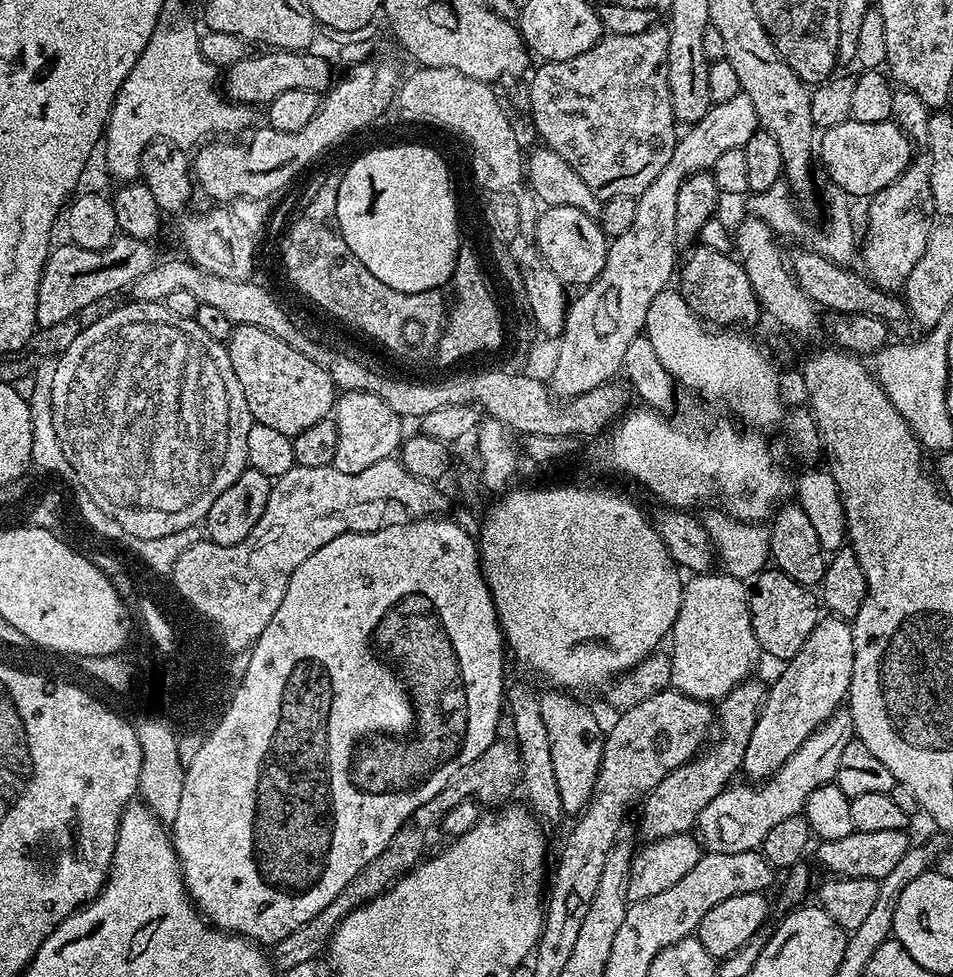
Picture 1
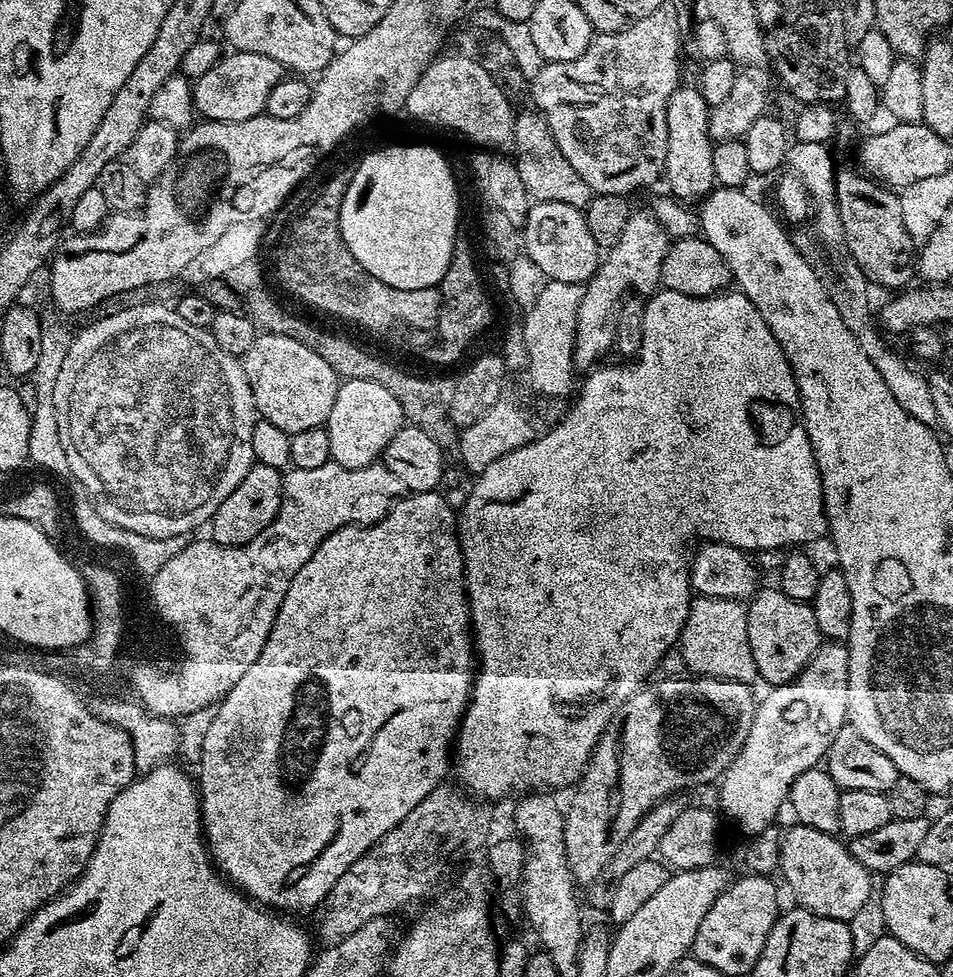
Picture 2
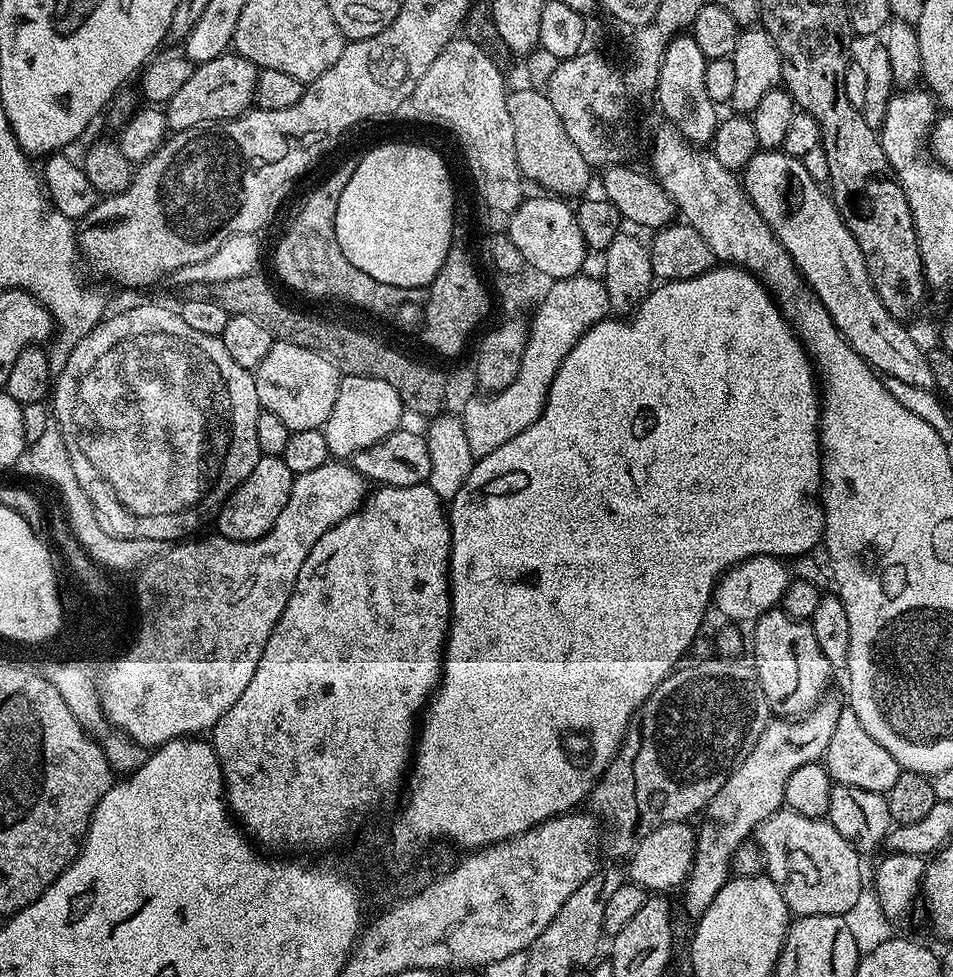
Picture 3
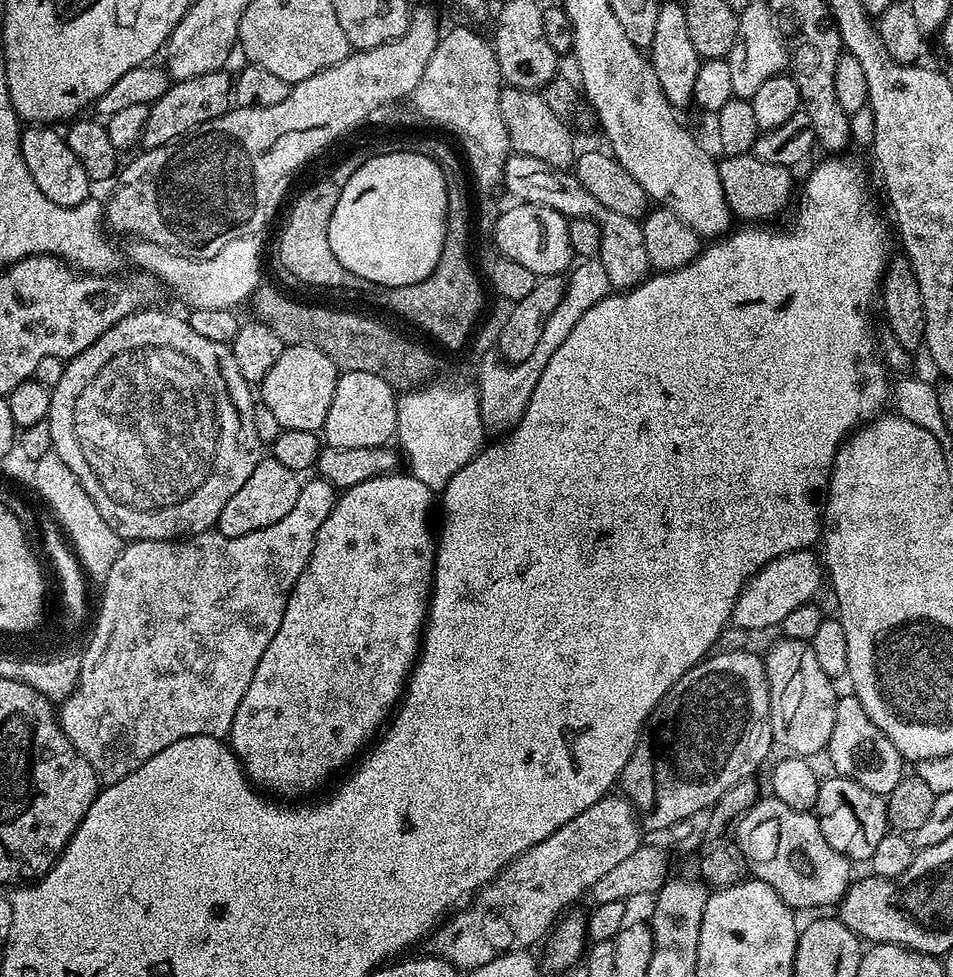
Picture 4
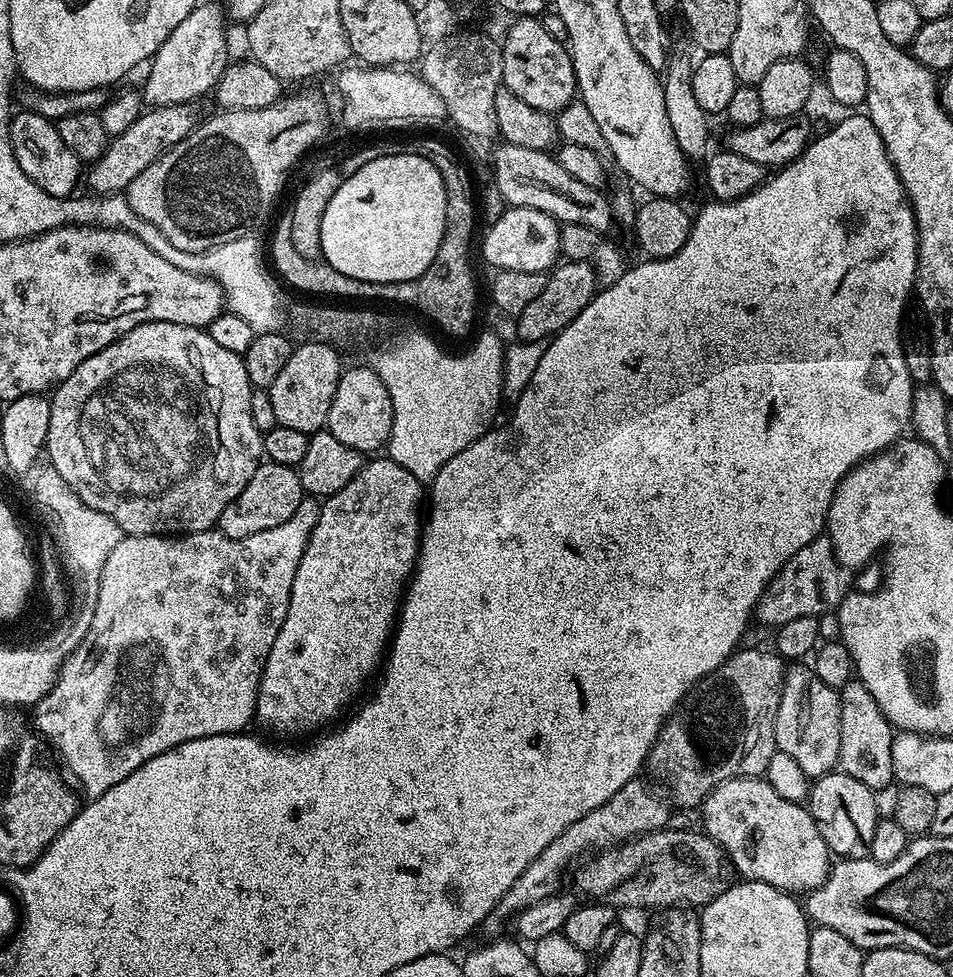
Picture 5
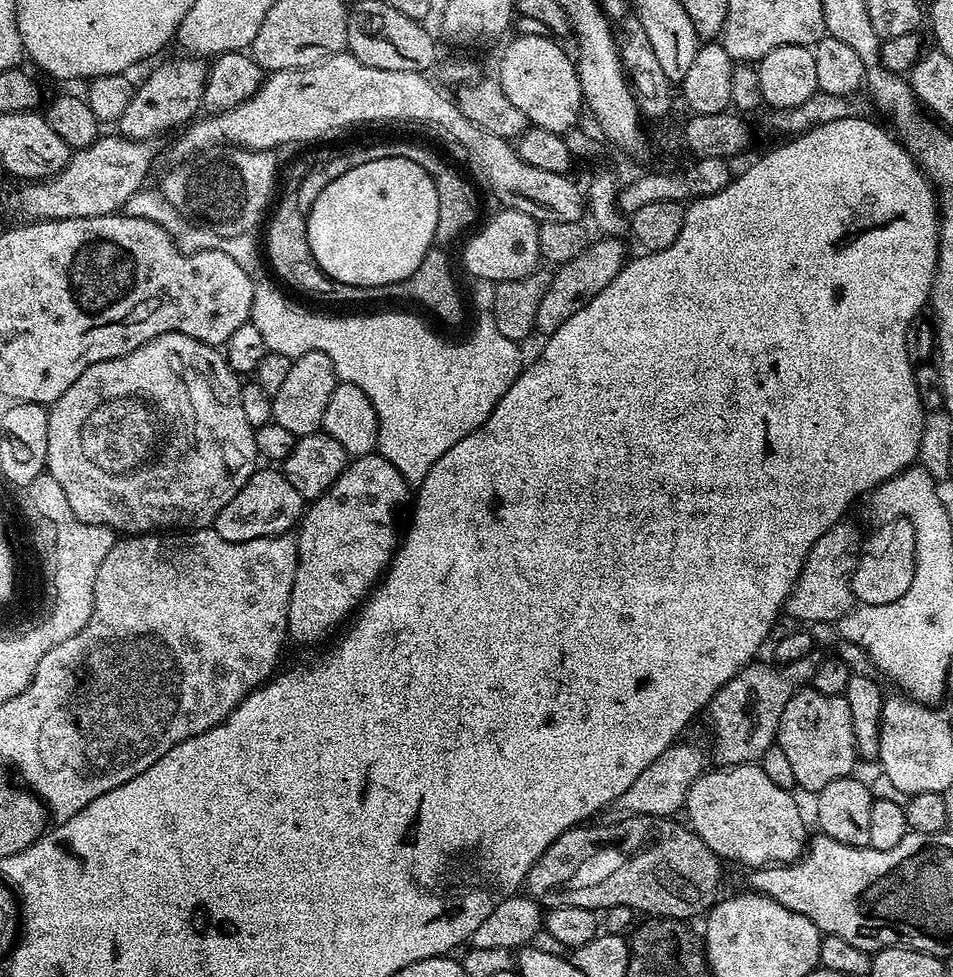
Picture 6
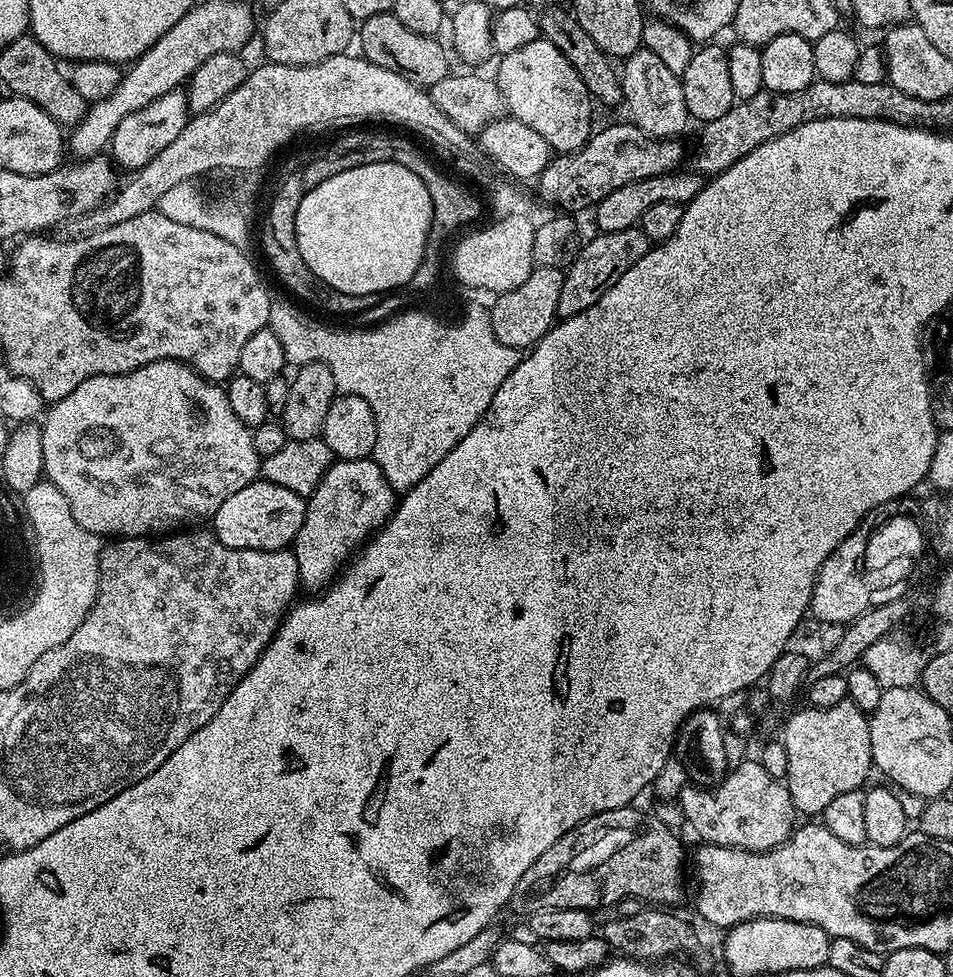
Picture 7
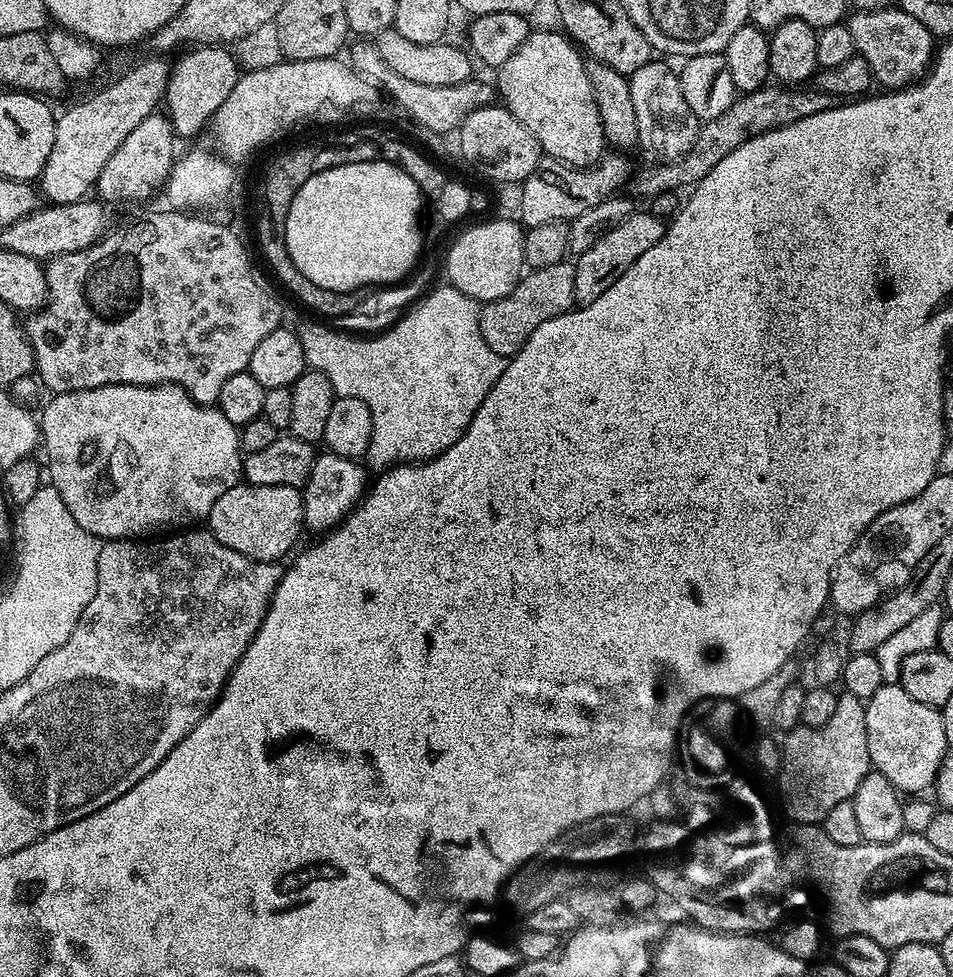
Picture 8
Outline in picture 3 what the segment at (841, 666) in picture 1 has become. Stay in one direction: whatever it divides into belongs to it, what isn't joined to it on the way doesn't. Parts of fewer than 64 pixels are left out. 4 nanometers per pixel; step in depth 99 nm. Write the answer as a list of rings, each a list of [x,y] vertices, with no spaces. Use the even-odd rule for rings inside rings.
[[[825,698],[806,716],[769,719],[754,750],[750,750],[744,761],[737,764],[730,778],[726,778],[722,790],[710,798],[703,817],[705,820],[700,828],[698,824],[695,829],[696,849],[692,868],[682,885],[686,915],[698,918],[706,914],[710,902],[714,902],[714,894],[718,894],[732,876],[734,850],[738,850],[738,846],[755,833],[762,821],[785,807],[786,781],[790,774],[794,774],[798,766],[817,763],[823,757],[826,746],[830,746],[841,707],[841,701]]]

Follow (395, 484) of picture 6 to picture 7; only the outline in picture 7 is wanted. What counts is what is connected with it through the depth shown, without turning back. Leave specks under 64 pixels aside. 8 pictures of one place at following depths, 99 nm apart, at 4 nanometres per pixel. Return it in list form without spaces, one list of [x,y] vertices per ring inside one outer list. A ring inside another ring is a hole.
[[[371,458],[337,459],[332,463],[320,480],[320,485],[313,490],[307,501],[304,521],[294,541],[294,555],[298,562],[301,581],[305,585],[308,583],[312,588],[318,587],[319,584],[327,585],[337,575],[336,564],[343,562],[344,555],[359,540],[367,541],[392,515],[397,503],[397,493],[388,485],[388,479],[384,477],[375,460]]]

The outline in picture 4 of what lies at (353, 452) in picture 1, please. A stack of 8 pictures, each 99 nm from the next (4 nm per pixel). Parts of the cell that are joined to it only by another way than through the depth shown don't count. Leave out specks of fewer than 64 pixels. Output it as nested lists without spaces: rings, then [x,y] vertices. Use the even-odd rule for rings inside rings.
[[[340,372],[334,386],[334,402],[330,402],[322,429],[323,443],[329,448],[387,445],[396,434],[397,403],[397,389],[378,374]]]

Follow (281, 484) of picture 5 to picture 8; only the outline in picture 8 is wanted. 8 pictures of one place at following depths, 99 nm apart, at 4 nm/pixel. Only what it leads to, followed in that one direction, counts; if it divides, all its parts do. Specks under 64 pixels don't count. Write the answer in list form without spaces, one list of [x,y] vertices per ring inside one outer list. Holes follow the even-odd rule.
[[[236,484],[210,510],[207,531],[230,550],[252,560],[279,561],[296,544],[304,528],[304,498],[300,488],[288,485],[258,486]]]

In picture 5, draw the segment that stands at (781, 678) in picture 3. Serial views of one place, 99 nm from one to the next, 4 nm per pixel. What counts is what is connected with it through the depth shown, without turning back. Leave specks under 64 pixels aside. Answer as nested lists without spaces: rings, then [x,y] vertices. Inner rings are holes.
[[[793,663],[785,671],[784,682],[780,685],[780,705],[778,706],[778,714],[776,715],[777,749],[790,754],[790,758],[794,758],[794,762],[798,762],[798,766],[802,766],[802,770],[806,770],[809,778],[824,776],[827,772],[833,771],[840,763],[838,750],[842,742],[841,722],[842,706],[840,705],[839,691],[826,686],[826,682],[822,682],[822,678],[818,678],[816,671],[807,663]]]

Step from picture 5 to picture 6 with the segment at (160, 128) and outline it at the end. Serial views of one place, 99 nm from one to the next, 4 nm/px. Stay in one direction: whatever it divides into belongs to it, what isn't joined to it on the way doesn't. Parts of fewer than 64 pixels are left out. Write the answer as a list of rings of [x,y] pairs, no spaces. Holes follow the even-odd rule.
[[[119,134],[101,135],[90,146],[75,149],[68,165],[46,180],[24,182],[8,196],[8,208],[20,218],[32,220],[65,220],[98,218],[119,213],[135,192],[149,183],[157,145],[150,140],[127,140]]]

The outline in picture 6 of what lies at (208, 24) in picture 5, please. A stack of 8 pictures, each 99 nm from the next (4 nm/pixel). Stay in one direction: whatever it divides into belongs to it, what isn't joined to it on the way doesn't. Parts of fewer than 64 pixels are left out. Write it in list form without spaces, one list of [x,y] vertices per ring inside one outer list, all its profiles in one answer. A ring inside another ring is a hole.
[[[200,58],[180,59],[184,60],[168,60],[165,64],[158,65],[145,78],[144,85],[141,88],[139,85],[133,91],[130,106],[126,106],[118,121],[119,135],[127,140],[155,141],[156,136],[162,135],[163,132],[187,125],[197,115],[195,112],[201,111],[208,77],[208,64]]]

